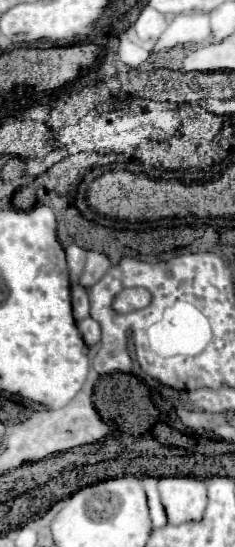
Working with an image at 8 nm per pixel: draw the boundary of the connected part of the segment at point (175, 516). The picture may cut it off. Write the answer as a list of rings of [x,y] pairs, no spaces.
[[[162,477],[158,479],[160,501],[168,523],[180,525],[196,521],[206,509],[206,485],[194,477]]]

